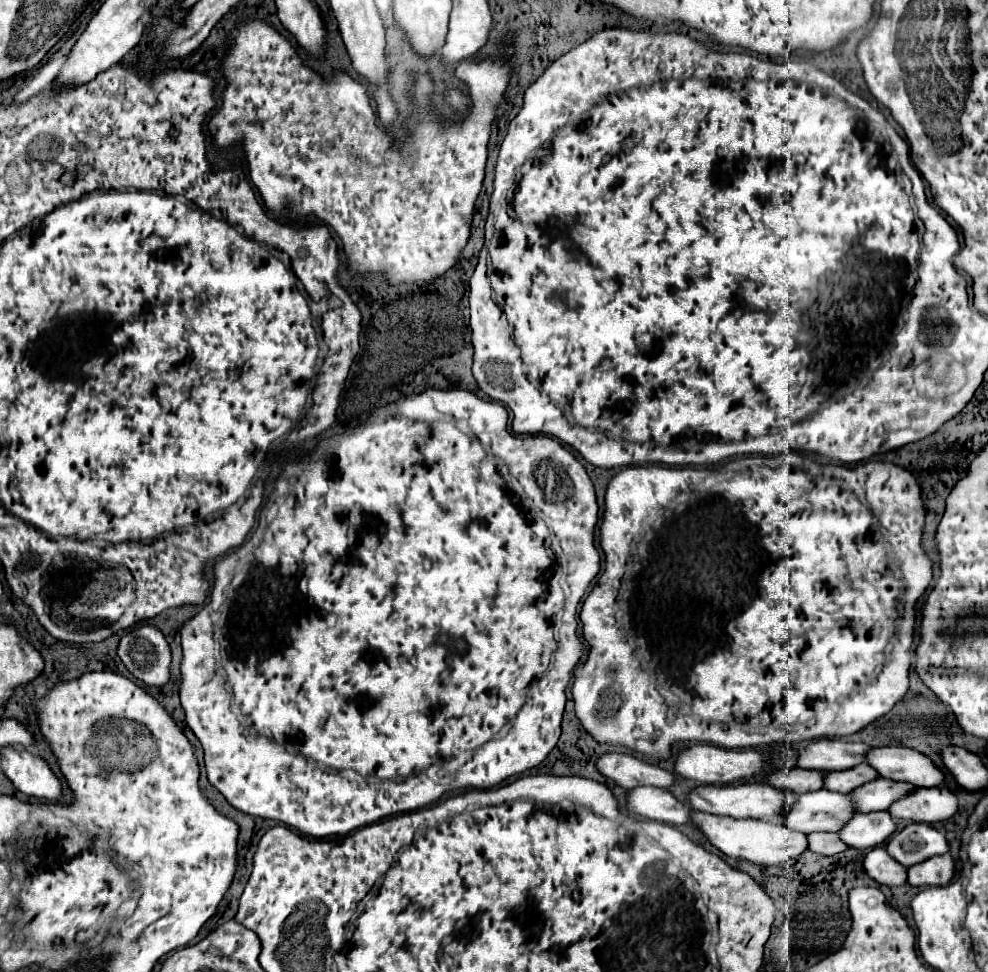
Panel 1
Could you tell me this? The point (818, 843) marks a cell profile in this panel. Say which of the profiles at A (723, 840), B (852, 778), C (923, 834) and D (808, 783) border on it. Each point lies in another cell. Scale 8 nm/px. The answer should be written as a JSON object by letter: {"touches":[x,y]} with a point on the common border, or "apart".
{"A":{"touches":[807,841]},"B":"apart","C":"apart","D":"apart"}

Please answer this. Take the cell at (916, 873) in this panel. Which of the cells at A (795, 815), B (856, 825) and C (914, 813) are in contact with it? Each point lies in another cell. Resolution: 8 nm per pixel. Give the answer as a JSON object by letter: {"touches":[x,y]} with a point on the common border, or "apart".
{"A":"apart","B":"apart","C":"apart"}

